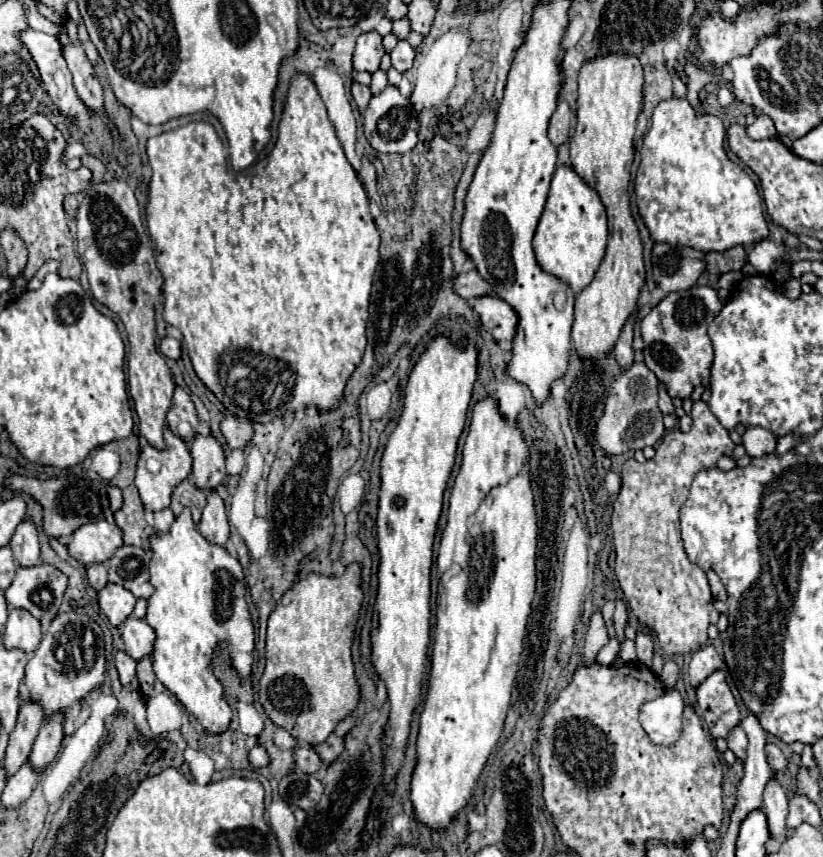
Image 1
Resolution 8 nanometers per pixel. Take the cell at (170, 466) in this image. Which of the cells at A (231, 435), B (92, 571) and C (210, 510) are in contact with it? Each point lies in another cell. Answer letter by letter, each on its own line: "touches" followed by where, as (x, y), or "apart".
A: apart
B: apart
C: apart

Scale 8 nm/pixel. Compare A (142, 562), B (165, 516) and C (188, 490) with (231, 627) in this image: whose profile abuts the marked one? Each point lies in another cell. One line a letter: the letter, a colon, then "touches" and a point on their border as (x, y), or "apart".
A: touches (148, 574)
B: touches (169, 527)
C: touches (190, 511)

